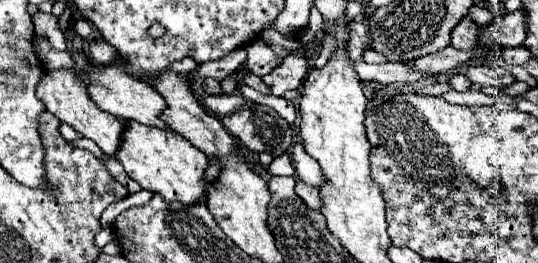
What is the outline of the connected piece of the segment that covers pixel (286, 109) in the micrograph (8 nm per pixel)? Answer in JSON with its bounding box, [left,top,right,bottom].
[238,84,296,124]

